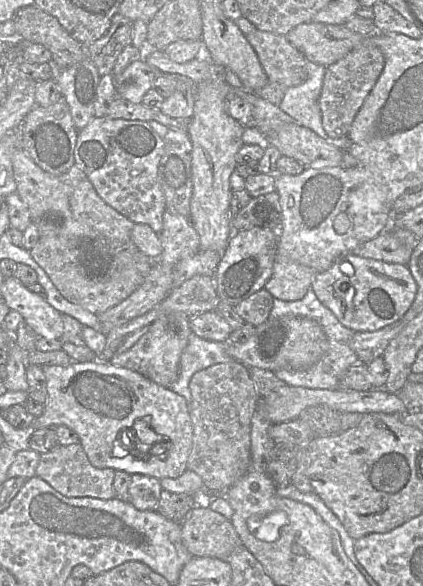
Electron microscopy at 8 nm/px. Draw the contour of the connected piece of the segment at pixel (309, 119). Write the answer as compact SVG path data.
M308 61L308 78L298 86L285 89L279 108L293 118L294 122L315 132L322 139L342 150L349 150L347 136L331 138L322 126L319 97L326 68Z

